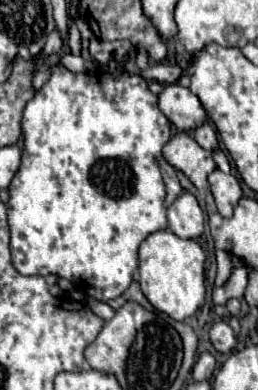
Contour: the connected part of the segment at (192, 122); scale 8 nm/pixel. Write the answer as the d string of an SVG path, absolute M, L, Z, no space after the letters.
M178 83L164 85L164 91L158 95L158 105L180 131L194 131L208 121L208 113L200 99L188 87Z

